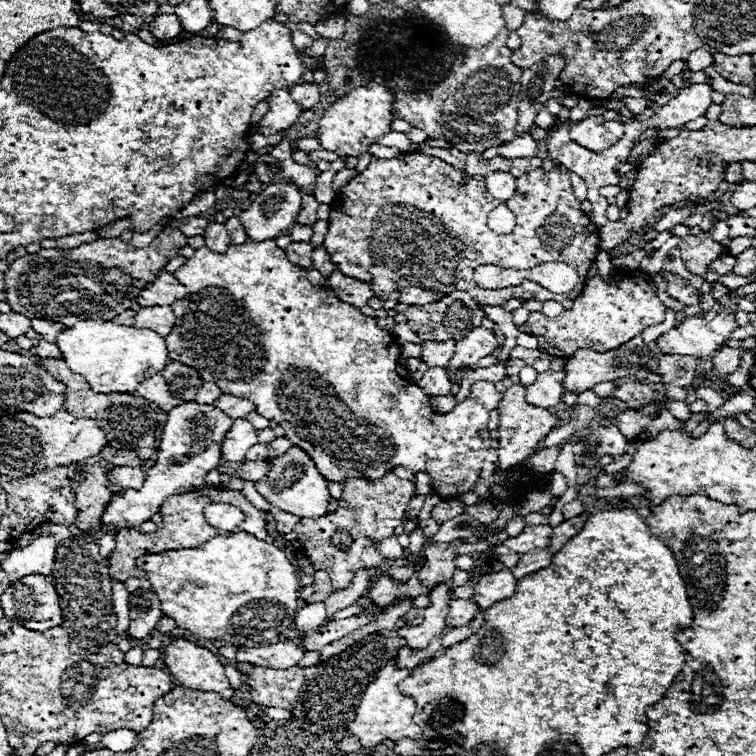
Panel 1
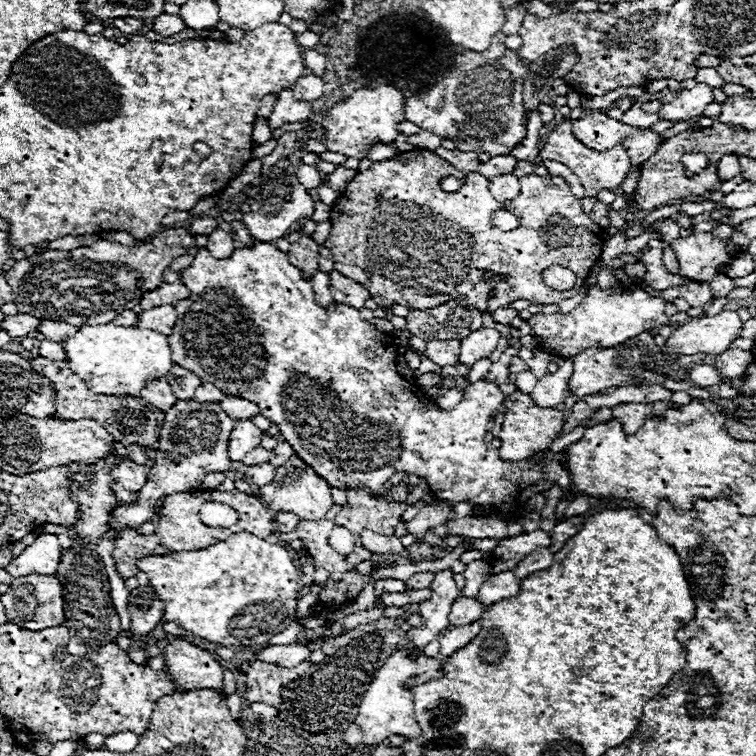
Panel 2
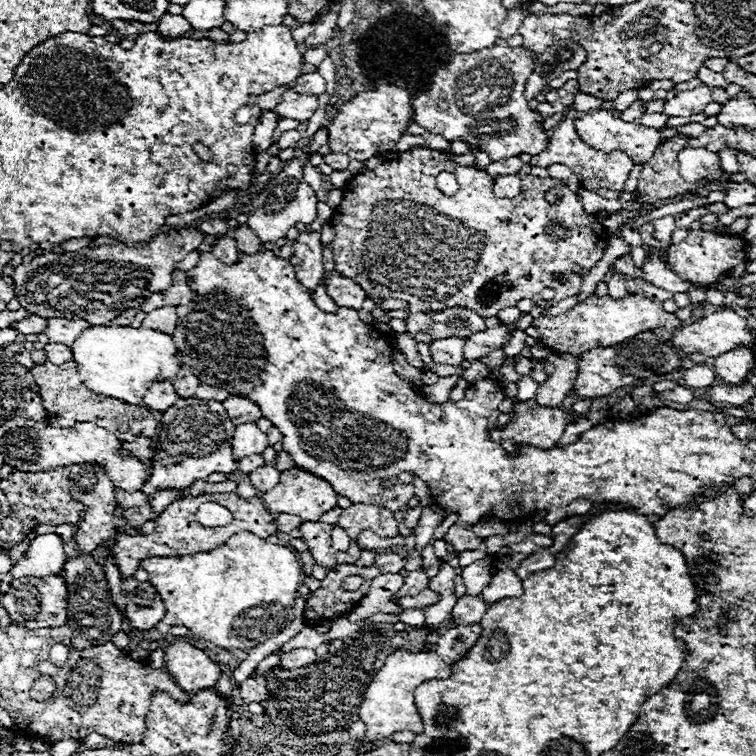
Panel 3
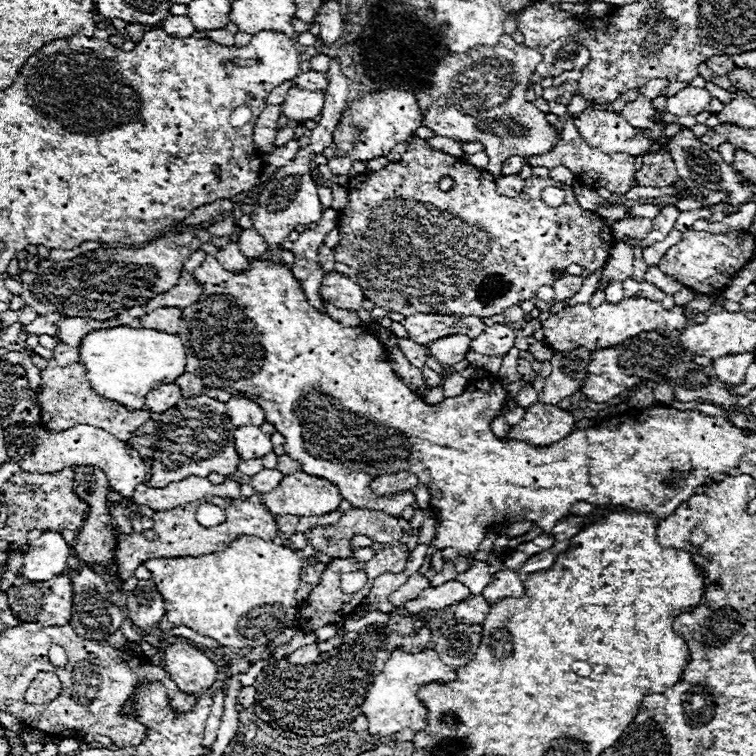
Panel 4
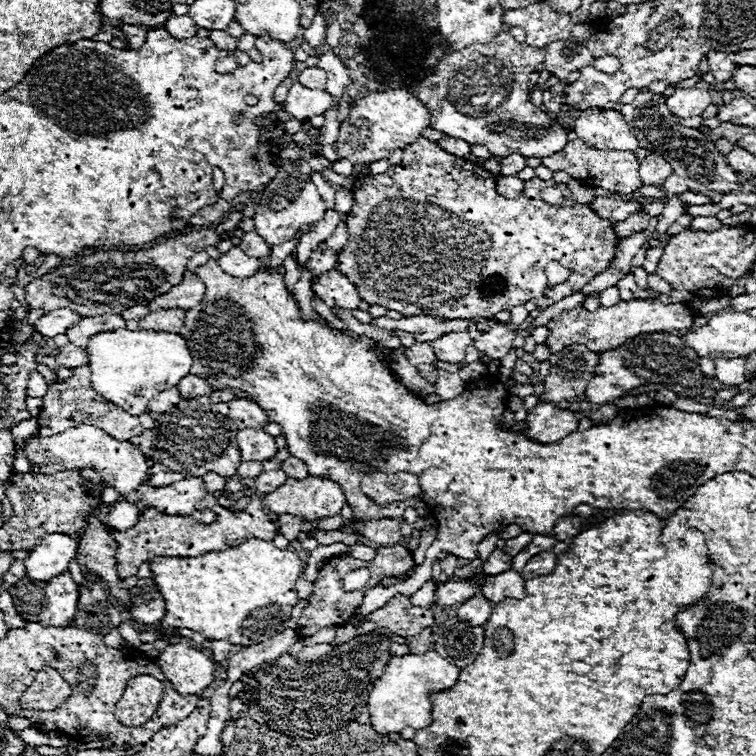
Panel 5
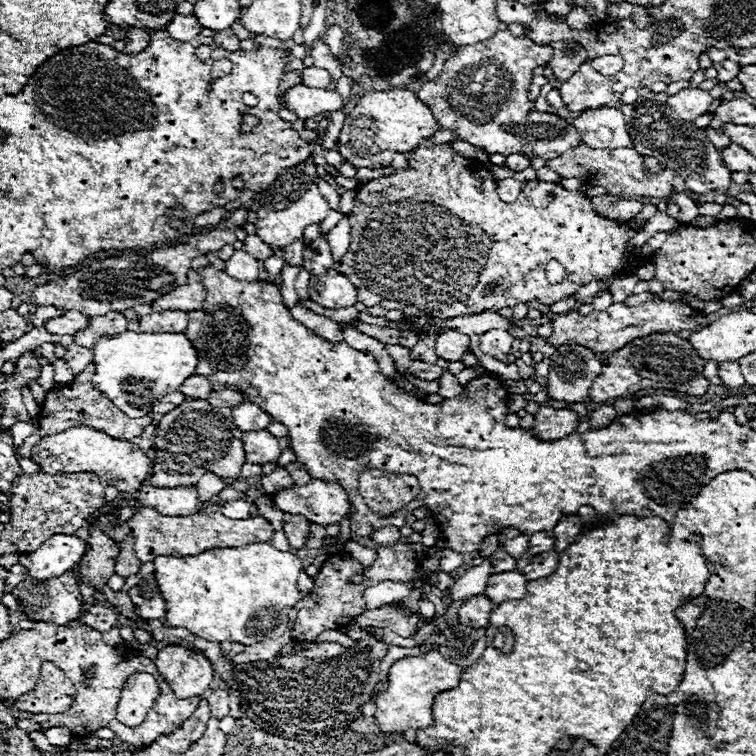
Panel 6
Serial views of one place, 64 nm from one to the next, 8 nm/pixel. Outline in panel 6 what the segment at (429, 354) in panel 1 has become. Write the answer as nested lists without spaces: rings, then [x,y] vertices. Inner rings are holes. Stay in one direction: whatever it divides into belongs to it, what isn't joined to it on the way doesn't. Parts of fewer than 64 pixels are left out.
[[[448,330],[444,334],[438,336],[436,340],[436,354],[438,358],[444,358],[444,360],[462,360],[464,352],[468,350],[468,344],[470,344],[470,338],[466,334],[460,334],[460,332],[454,332],[454,330]]]

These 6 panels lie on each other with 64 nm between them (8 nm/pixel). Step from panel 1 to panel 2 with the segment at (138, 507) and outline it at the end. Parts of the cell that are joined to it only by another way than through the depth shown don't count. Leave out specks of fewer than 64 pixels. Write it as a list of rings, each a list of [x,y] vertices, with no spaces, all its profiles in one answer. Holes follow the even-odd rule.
[[[178,400],[164,414],[164,424],[158,436],[158,450],[154,466],[148,474],[144,488],[138,492],[136,504],[118,504],[114,508],[114,518],[128,528],[138,528],[154,516],[154,506],[160,496],[174,492],[190,492],[198,488],[206,474],[210,472],[228,472],[228,442],[230,432],[234,430],[234,420],[216,404],[216,402],[196,402],[196,400]]]

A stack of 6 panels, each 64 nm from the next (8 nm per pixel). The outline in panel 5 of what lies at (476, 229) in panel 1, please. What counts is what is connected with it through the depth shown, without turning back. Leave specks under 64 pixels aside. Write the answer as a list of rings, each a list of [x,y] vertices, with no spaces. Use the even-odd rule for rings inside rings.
[[[426,138],[422,140],[416,140],[414,144],[410,144],[410,148],[404,150],[404,164],[402,166],[390,166],[384,174],[376,174],[376,176],[364,176],[364,178],[356,178],[354,182],[354,206],[352,210],[346,214],[346,224],[348,224],[348,244],[346,248],[338,254],[338,264],[336,264],[336,270],[342,272],[344,276],[350,278],[350,282],[354,286],[358,286],[358,292],[360,292],[360,298],[364,302],[368,302],[370,306],[378,304],[378,306],[384,306],[386,310],[396,310],[404,316],[416,316],[416,314],[428,314],[428,316],[440,316],[440,318],[446,318],[446,320],[454,320],[454,318],[474,318],[474,316],[494,316],[502,310],[510,310],[512,306],[520,306],[520,304],[526,304],[528,300],[538,300],[538,308],[544,310],[548,306],[552,306],[554,302],[562,300],[564,296],[572,296],[576,292],[582,290],[582,286],[586,282],[590,282],[594,276],[602,274],[604,270],[610,268],[612,260],[614,260],[614,254],[616,254],[616,248],[618,248],[618,242],[620,242],[620,236],[614,232],[614,226],[600,218],[588,204],[576,204],[572,200],[572,192],[566,188],[566,184],[558,184],[554,180],[540,180],[540,178],[532,178],[526,182],[524,186],[524,192],[516,198],[516,200],[506,200],[502,196],[498,196],[496,192],[496,182],[494,182],[494,176],[484,170],[482,166],[470,162],[470,160],[464,160],[460,156],[454,156],[450,152],[446,152],[444,148],[440,148],[436,142],[430,142]],[[548,186],[556,186],[556,188],[562,188],[562,194],[564,198],[570,202],[570,206],[552,206],[548,202],[544,202],[540,198],[540,192]],[[550,260],[556,260],[560,262],[562,266],[570,268],[570,278],[564,282],[564,284],[556,284],[556,286],[550,286],[548,284],[548,278],[544,276],[544,268]],[[550,286],[550,292],[548,292],[548,298],[544,296],[544,288]]]

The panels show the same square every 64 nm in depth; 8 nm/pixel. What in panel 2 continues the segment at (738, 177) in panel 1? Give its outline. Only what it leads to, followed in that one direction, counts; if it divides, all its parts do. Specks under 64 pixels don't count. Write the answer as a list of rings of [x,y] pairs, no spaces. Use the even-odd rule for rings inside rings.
[[[726,154],[720,158],[718,162],[718,176],[722,180],[732,180],[736,174],[740,174],[740,164],[738,164],[738,156]]]

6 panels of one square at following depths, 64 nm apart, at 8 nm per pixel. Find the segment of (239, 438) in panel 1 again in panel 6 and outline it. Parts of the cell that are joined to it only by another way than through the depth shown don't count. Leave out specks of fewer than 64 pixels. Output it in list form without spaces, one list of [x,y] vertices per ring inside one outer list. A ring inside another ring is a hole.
[[[266,430],[258,432],[244,432],[242,436],[244,442],[244,452],[246,452],[246,462],[250,464],[278,464],[282,448],[278,444],[278,438],[272,436]]]

